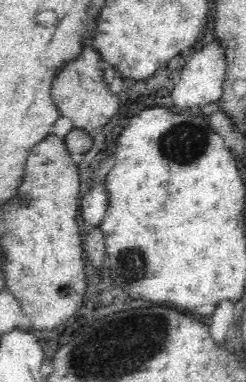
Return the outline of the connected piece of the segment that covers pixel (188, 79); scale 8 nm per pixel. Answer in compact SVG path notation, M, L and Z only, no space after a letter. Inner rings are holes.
M215 43L204 46L200 51L195 51L190 59L184 63L180 69L180 80L174 84L174 89L170 92L172 107L176 114L187 111L188 109L199 109L204 105L212 105L220 99L222 95L223 83L225 80L224 61L222 61L220 49L217 49Z

